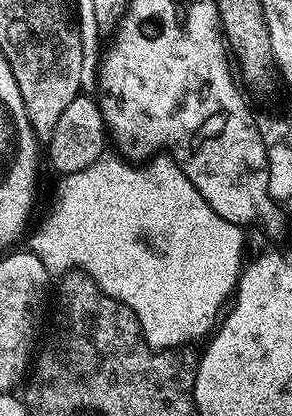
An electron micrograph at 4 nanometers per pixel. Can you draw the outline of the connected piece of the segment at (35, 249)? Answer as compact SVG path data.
M103 155L95 163L91 163L91 167L87 167L83 171L66 173L60 178L61 182L57 185L57 198L53 201L53 210L46 215L41 226L34 231L28 248L41 260L43 267L51 275L64 275L75 268L80 269L89 277L95 279L95 283L104 293L111 295L116 301L122 301L127 307L131 307L131 311L135 311L135 315L141 324L141 334L145 336L145 342L152 349L158 351L177 349L187 341L193 341L205 336L205 338L208 338L218 324L219 316L217 317L217 312L220 311L221 304L225 300L228 302L234 296L237 288L237 278L241 276L243 270L241 251L245 247L245 237L241 234L244 233L242 226L215 215L215 211L211 211L211 207L205 202L203 195L199 195L199 191L195 191L191 179L187 179L187 175L183 175L183 171L173 162L172 157L158 155L148 163L136 165L122 159L120 156L109 156Z

